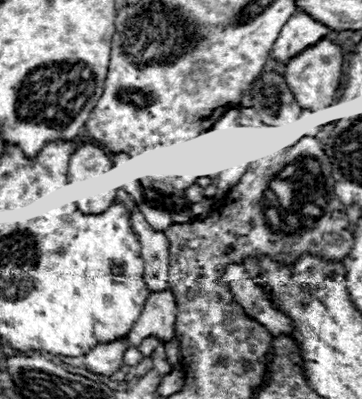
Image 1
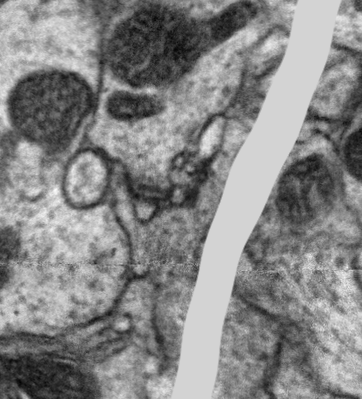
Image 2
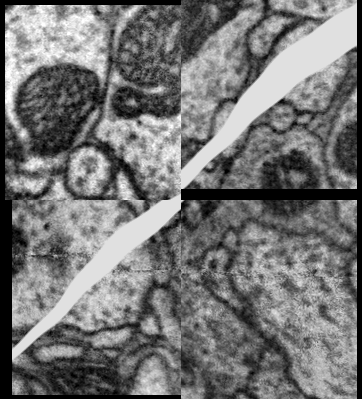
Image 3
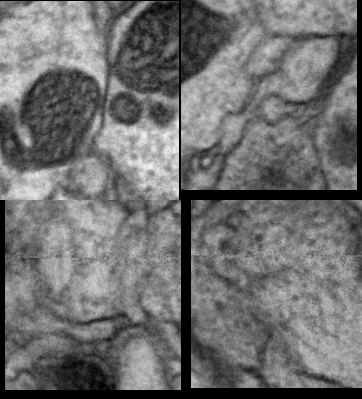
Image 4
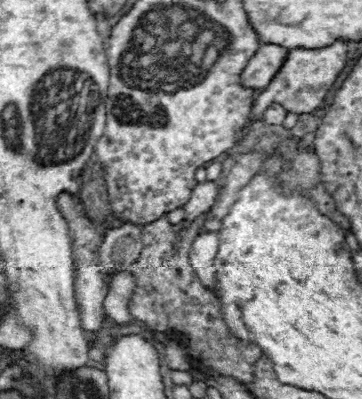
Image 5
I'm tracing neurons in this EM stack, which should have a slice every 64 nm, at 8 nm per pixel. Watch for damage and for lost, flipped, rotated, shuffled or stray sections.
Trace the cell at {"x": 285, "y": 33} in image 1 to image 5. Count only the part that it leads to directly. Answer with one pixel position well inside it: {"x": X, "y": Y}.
{"x": 259, "y": 71}

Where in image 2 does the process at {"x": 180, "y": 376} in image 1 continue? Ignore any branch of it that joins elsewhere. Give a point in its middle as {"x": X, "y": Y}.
{"x": 152, "y": 367}

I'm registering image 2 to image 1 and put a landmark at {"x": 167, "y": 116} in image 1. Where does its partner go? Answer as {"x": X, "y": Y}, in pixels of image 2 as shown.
{"x": 158, "y": 127}

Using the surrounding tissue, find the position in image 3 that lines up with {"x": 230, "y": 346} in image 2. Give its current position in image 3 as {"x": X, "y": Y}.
{"x": 211, "y": 349}

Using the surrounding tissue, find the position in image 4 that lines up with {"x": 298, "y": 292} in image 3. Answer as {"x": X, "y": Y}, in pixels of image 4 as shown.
{"x": 305, "y": 271}

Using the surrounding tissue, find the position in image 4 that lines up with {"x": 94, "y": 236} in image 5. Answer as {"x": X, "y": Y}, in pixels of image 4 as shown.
{"x": 98, "y": 227}

